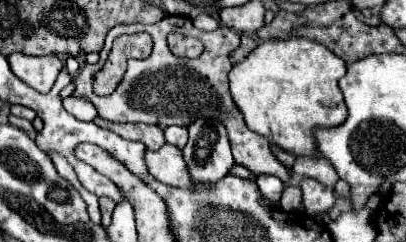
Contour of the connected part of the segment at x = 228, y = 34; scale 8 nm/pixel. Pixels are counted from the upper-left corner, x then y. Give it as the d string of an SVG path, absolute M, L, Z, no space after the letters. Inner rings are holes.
M165 16L161 22L149 24L149 26L145 26L145 24L115 26L105 38L105 46L99 52L101 54L99 62L93 64L93 66L87 64L73 78L73 84L75 84L73 96L89 100L97 108L97 114L101 118L105 118L105 120L121 122L121 124L123 122L155 124L155 126L159 126L163 130L167 126L173 126L173 124L187 128L191 124L191 120L197 120L199 116L215 116L215 120L223 120L223 124L227 128L233 158L235 158L237 164L245 166L255 176L257 174L273 174L273 176L281 178L283 184L289 184L289 170L273 156L269 140L247 128L247 124L243 120L243 114L239 112L237 104L231 98L227 74L233 68L231 54L239 48L239 44L241 44L241 38L231 28L221 26L217 30L213 30L213 32L201 32L185 16ZM133 32L147 32L153 38L151 56L145 58L145 60L129 62L129 68L127 68L123 80L119 82L119 88L115 88L115 92L109 94L109 96L97 96L93 92L93 88L91 88L93 74L105 64L105 60L107 60L107 56L111 52L113 40L117 36L133 34ZM171 32L181 32L185 36L199 38L203 42L203 46L205 46L205 52L199 58L179 58L179 56L171 54L169 48L167 48L167 40L165 40L167 34L171 34Z

